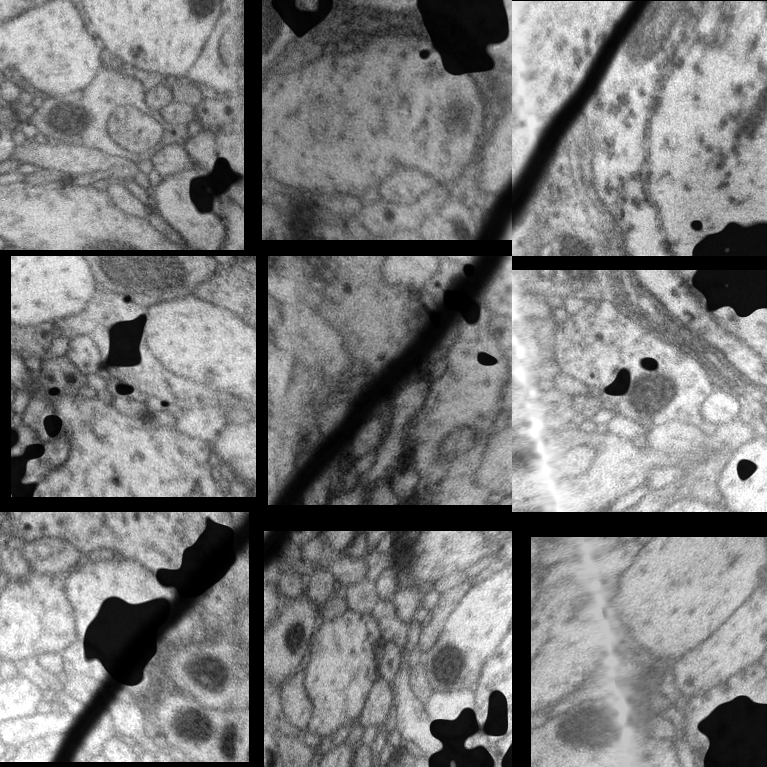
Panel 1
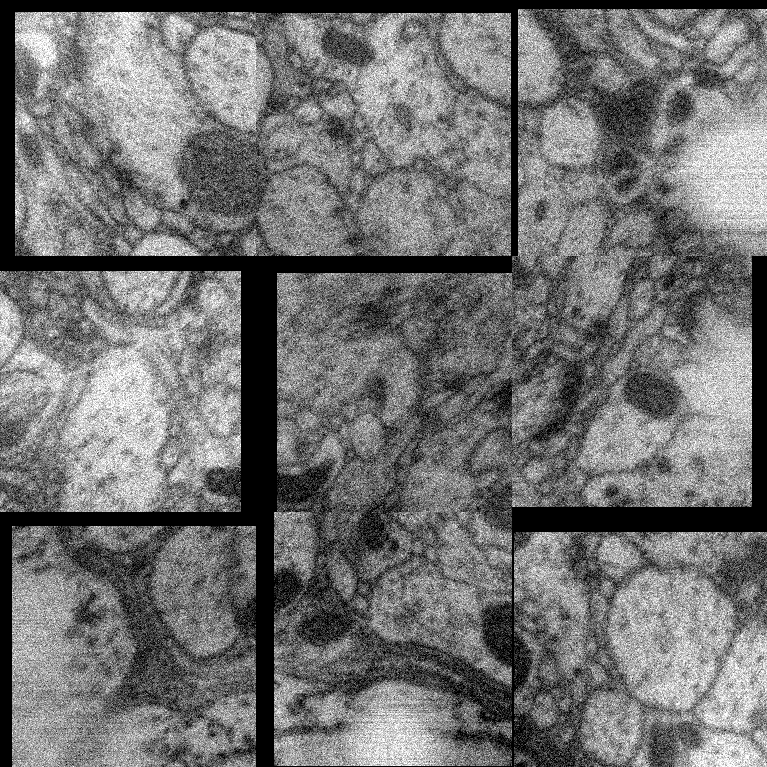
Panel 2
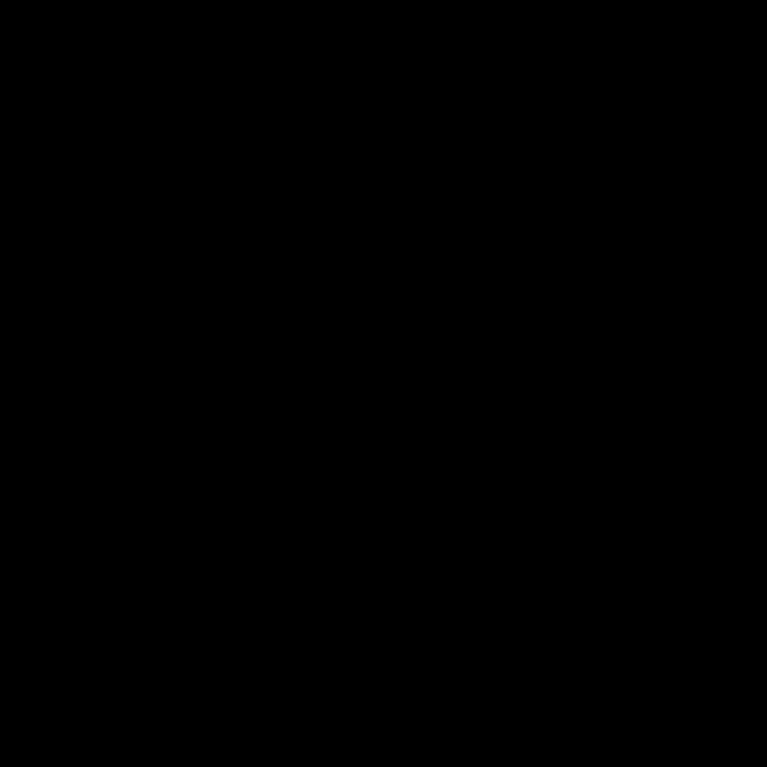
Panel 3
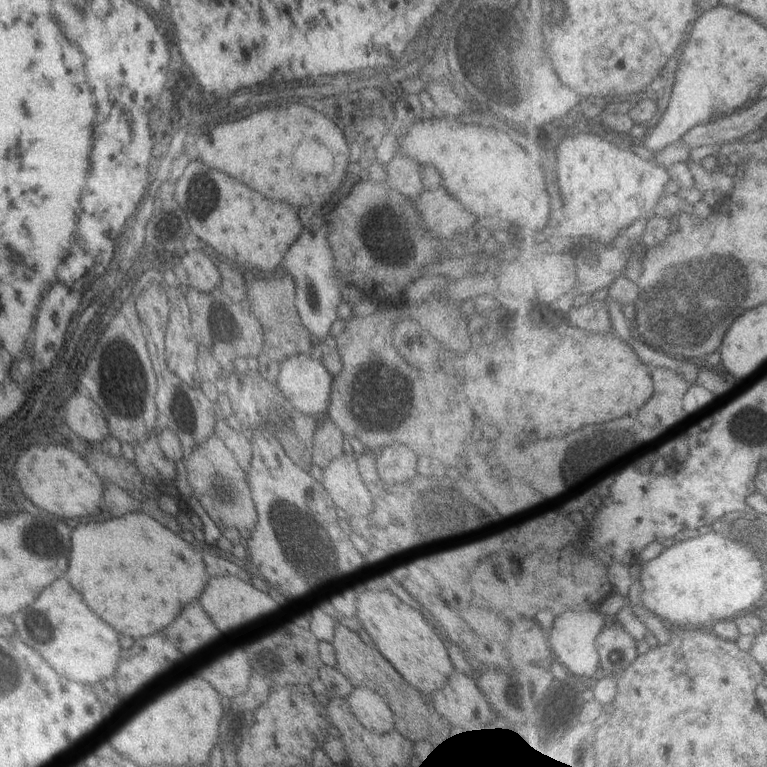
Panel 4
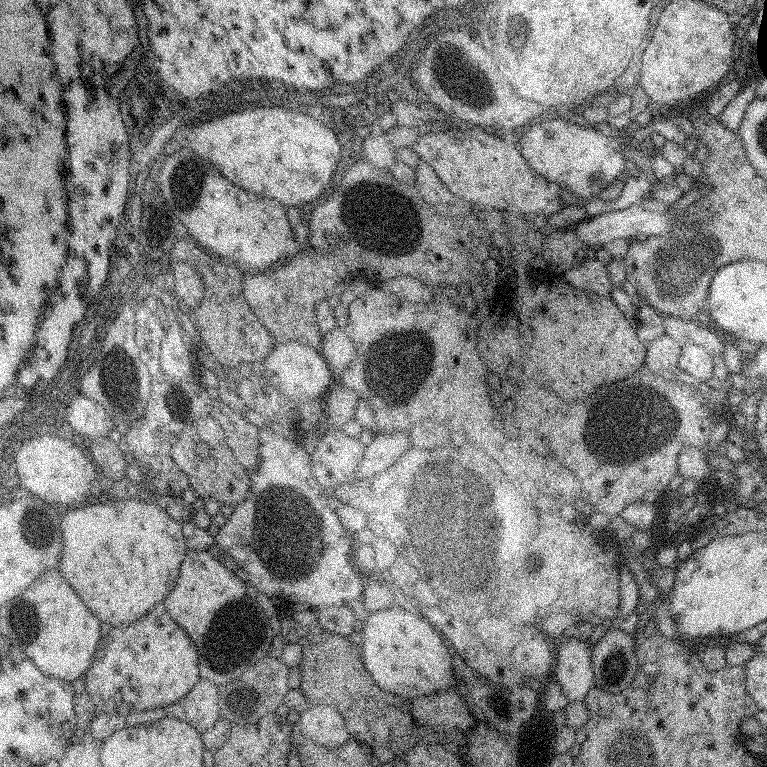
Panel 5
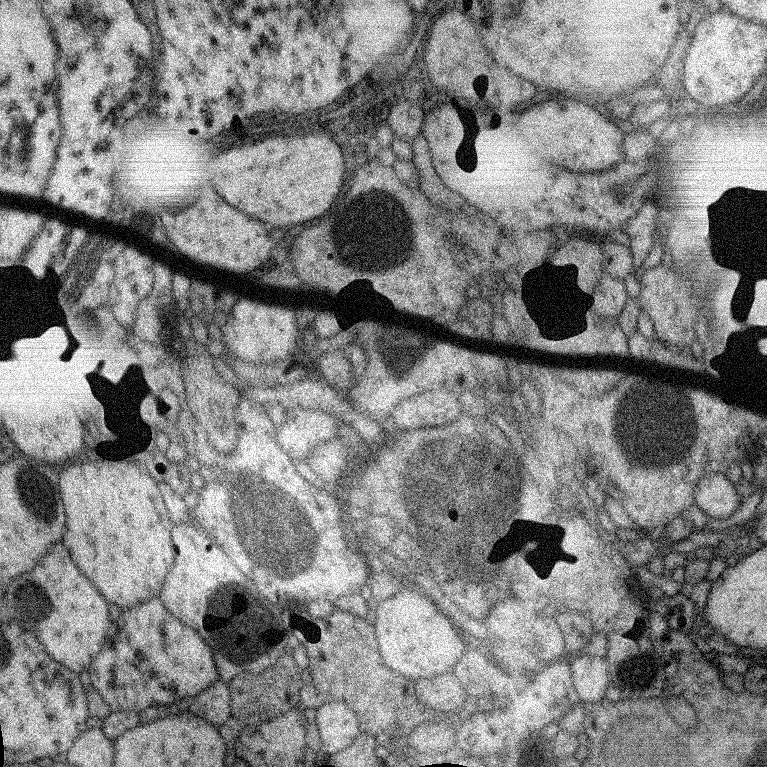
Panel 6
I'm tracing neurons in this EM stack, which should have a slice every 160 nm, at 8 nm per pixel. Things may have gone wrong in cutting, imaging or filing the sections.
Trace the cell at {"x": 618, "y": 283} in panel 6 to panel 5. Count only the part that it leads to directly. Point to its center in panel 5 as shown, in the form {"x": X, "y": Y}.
{"x": 594, "y": 277}

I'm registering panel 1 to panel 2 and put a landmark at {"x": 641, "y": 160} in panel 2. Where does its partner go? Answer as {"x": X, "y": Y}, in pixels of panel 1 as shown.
{"x": 226, "y": 693}

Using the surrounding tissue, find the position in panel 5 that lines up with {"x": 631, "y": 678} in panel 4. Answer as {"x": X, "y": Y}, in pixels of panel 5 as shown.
{"x": 618, "y": 705}

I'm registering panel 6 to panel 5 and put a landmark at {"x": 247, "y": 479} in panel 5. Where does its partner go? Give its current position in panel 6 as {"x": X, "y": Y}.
{"x": 222, "y": 450}

